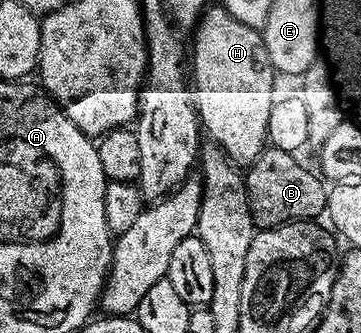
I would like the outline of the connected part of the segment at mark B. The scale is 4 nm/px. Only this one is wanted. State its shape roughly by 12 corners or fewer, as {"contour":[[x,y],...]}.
{"contour":[[266,147],[247,166],[252,224],[311,222],[325,182],[291,153]]}

